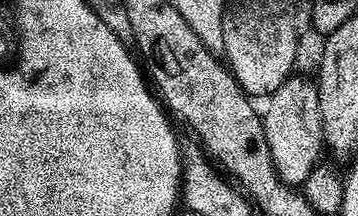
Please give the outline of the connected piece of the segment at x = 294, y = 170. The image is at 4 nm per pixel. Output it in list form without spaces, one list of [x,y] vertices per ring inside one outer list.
[[[289,76],[266,98],[265,105],[267,110],[264,108],[261,116],[271,161],[284,181],[293,187],[302,186],[309,171],[320,164],[319,152],[325,149],[318,84],[312,78]]]

